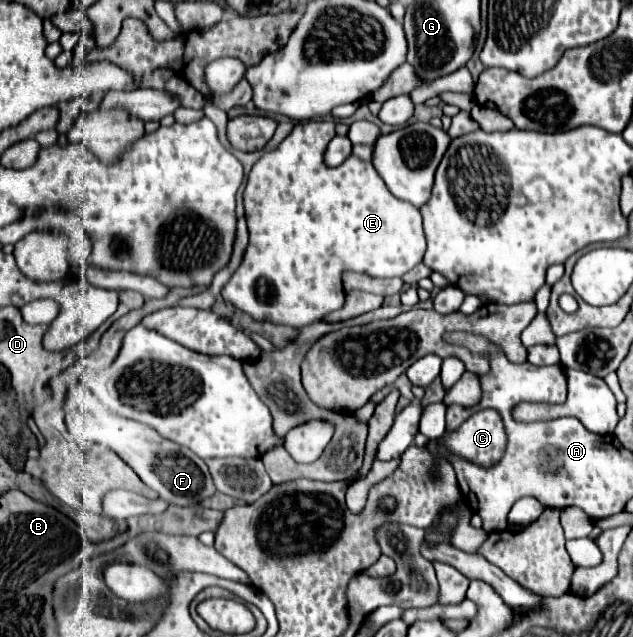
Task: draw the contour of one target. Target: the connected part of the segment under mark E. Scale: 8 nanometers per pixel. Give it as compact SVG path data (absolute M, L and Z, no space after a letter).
M322 120L296 124L290 136L284 138L276 150L266 152L248 176L244 206L250 244L240 268L224 286L222 298L226 304L250 314L256 322L272 322L294 328L322 322L324 316L344 306L344 272L372 274L372 266L388 266L388 272L406 274L422 262L426 240L420 210L410 202L402 202L392 196L372 162L362 162L356 156L350 156L350 160L338 168L328 168L324 164L324 150L336 136L334 128L334 122Z

